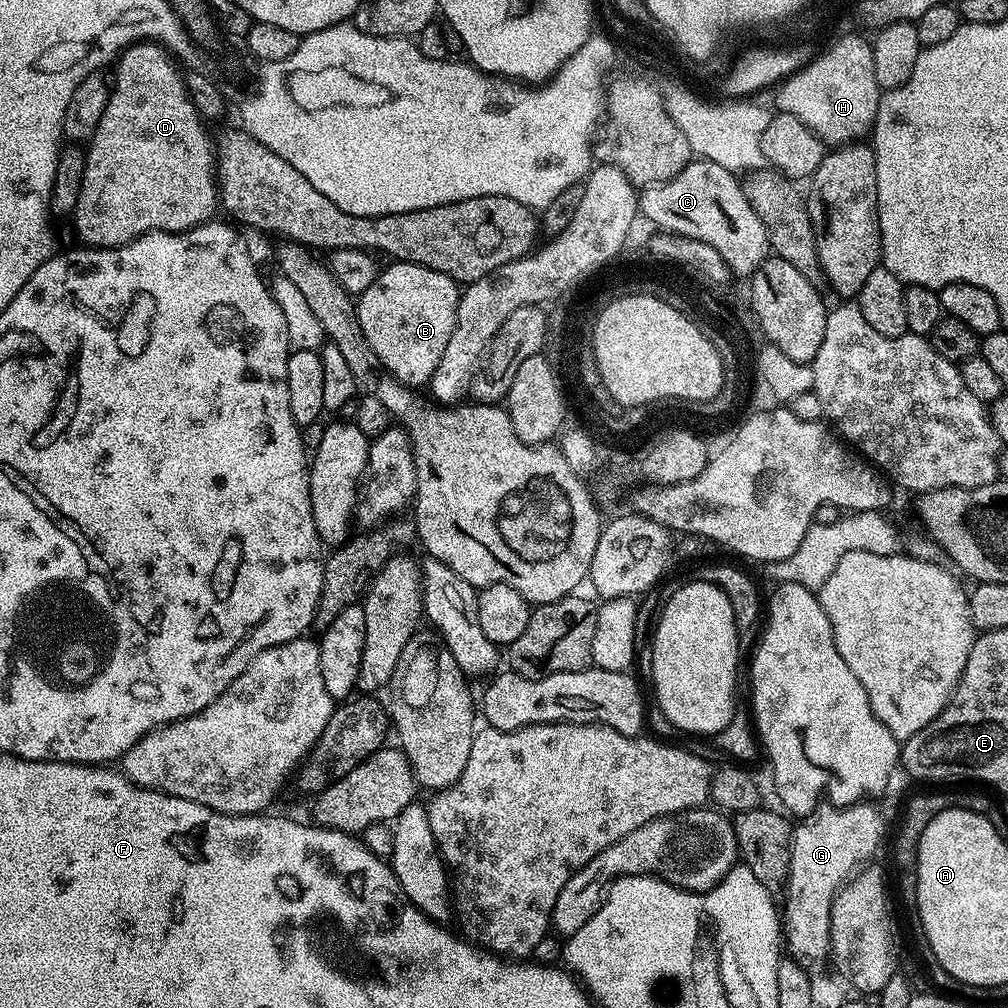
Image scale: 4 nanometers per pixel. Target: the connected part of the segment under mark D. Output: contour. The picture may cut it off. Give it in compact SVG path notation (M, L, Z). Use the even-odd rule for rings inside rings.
M136 42L125 48L115 61L116 81L111 81L102 122L98 122L95 134L87 141L82 190L76 192L76 232L85 245L117 248L148 232L185 232L207 224L217 215L214 146L200 121L201 113L188 97L185 77L182 72L180 76L171 59L159 43Z

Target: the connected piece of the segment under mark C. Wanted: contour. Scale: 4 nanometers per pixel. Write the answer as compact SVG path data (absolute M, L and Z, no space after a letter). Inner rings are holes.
M703 158L693 159L687 166L676 175L673 180L666 184L653 184L643 189L644 193L638 196L638 212L644 216L649 225L668 232L677 232L680 236L698 238L706 242L706 246L714 246L718 254L722 256L722 262L726 262L729 273L733 277L751 277L753 272L758 270L761 262L768 259L770 249L768 246L768 231L766 226L754 214L754 206L746 202L743 183L738 179L737 173L726 170L714 162Z

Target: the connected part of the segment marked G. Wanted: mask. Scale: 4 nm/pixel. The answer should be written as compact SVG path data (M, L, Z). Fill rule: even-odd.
M861 802L847 806L820 806L815 812L803 817L795 825L792 834L792 853L788 867L788 882L786 893L788 898L782 902L782 936L786 946L792 950L791 955L796 958L805 956L808 960L816 960L829 953L832 946L830 934L830 910L832 899L845 883L872 856L872 851L880 844L880 835L884 832L884 824L880 821L880 812L871 808L871 803Z

